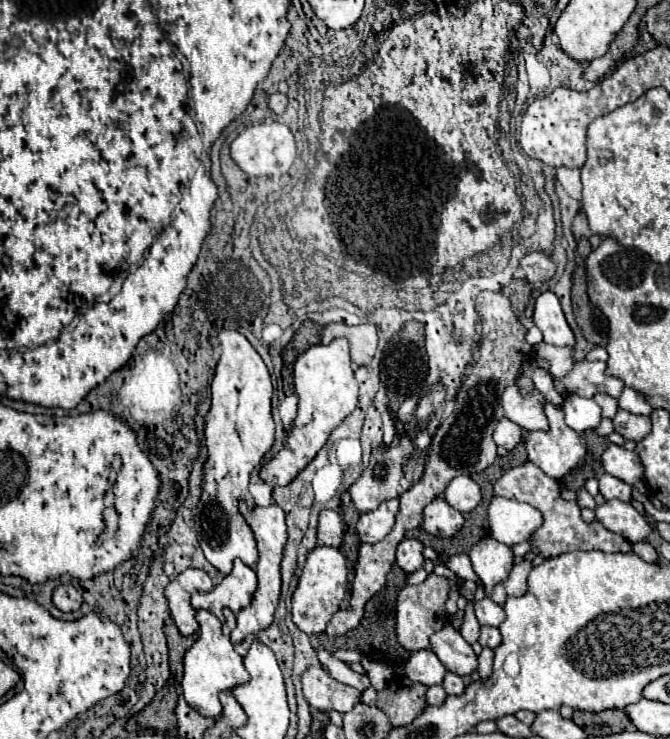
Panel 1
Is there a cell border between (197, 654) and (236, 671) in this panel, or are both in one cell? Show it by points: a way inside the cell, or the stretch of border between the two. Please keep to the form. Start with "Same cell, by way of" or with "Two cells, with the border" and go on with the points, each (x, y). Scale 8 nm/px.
Same cell, by way of (216, 668)

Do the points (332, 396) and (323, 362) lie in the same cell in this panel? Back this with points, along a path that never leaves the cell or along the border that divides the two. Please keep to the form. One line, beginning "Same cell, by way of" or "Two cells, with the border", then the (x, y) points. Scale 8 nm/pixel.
Same cell, by way of (324, 379)

